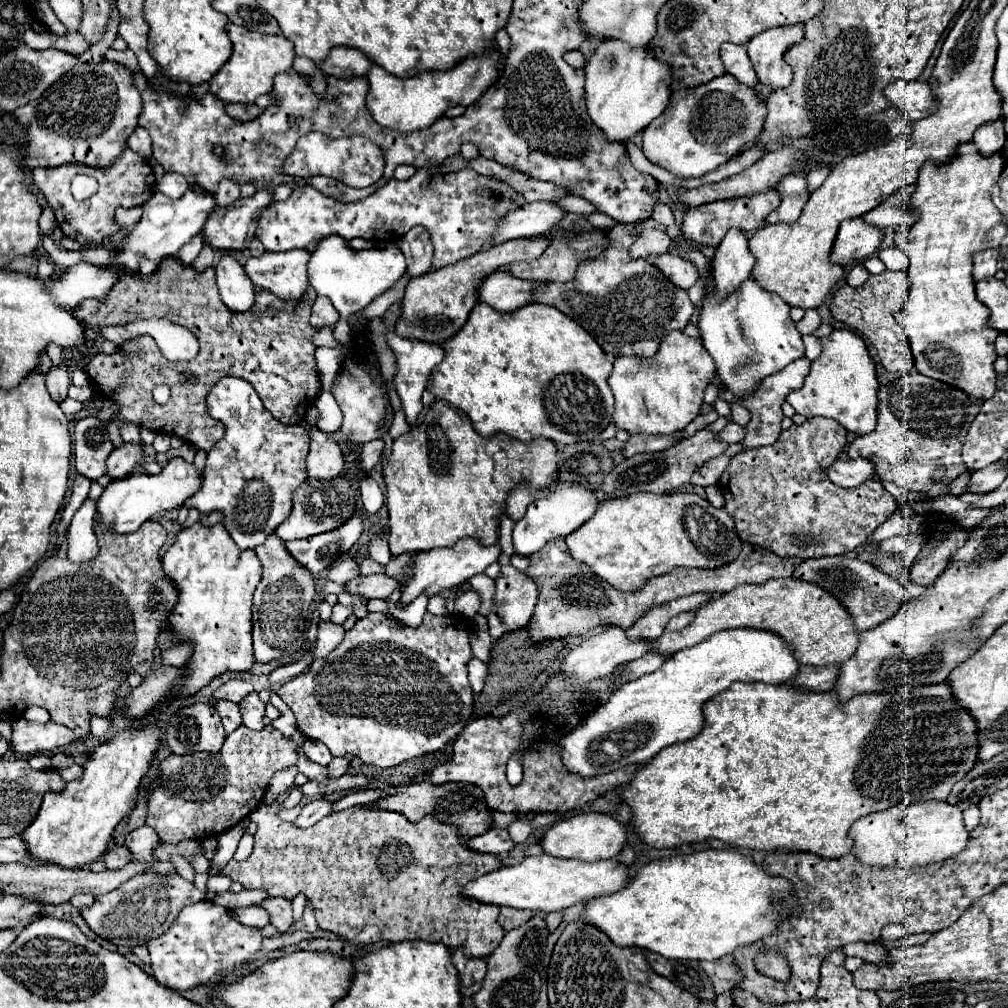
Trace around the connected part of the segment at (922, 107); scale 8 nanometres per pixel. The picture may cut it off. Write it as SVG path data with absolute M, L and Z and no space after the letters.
M922 80L892 82L886 86L884 94L896 108L900 108L912 120L920 120L926 118L928 114L934 114L938 106L936 96L932 94L928 82Z

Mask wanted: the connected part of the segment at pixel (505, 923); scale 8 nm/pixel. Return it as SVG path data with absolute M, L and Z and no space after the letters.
M500 908L500 916L498 916L498 924L510 932L518 926L522 926L524 922L528 922L534 916L532 910L512 910L512 908Z

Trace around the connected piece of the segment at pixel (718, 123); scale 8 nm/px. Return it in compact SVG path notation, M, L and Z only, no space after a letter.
M724 74L696 88L672 92L666 110L644 130L642 152L652 164L676 176L698 178L726 164L742 152L744 146L752 144L764 126L764 118L764 100L760 100L752 88Z

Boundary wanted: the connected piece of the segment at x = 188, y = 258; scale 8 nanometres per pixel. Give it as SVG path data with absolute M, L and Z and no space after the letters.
M200 235L195 236L189 243L185 244L178 252L177 257L184 264L192 264L203 248L203 240Z

